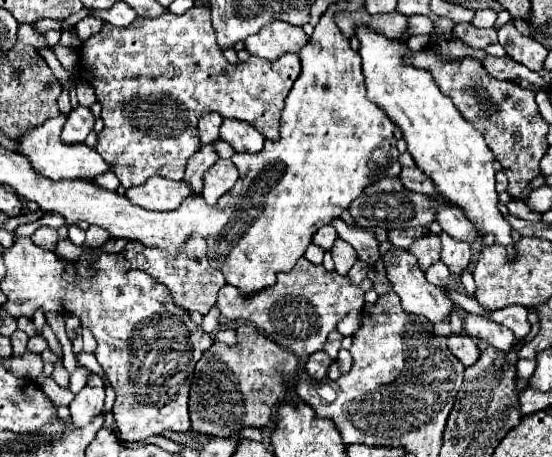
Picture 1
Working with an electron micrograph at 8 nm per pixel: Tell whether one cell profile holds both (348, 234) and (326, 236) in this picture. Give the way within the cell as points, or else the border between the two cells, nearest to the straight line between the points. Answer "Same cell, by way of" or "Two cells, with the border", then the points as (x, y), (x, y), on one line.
Two cells, with the border (332, 224), (334, 226), (334, 229), (336, 229), (336, 231), (338, 232), (339, 238)

